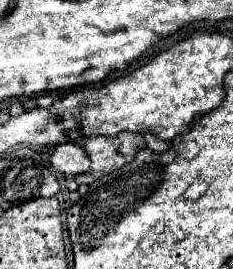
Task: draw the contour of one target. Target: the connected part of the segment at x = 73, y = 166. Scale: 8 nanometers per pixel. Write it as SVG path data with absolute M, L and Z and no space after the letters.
M73 142L73 144L55 146L55 150L51 154L51 164L57 172L61 172L65 176L75 176L75 174L85 172L91 162L89 162L89 156L83 150L83 146Z

